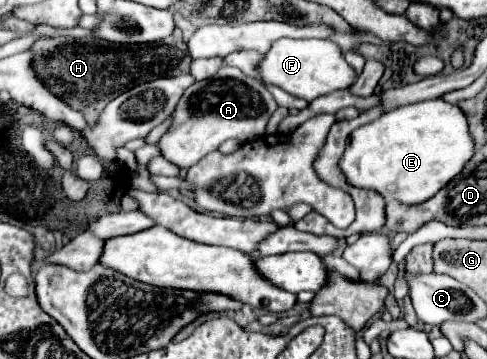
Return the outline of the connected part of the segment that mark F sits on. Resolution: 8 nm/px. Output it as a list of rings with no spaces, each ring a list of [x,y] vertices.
[[[279,38],[273,42],[265,58],[257,64],[257,76],[265,86],[277,86],[291,96],[303,98],[307,102],[335,92],[345,90],[355,80],[355,72],[345,62],[341,50],[331,40],[293,40],[293,38]]]

